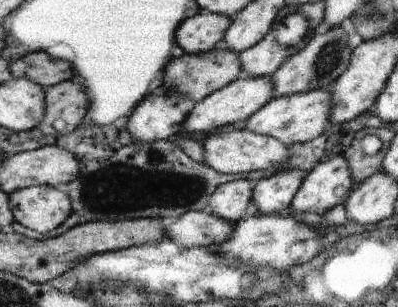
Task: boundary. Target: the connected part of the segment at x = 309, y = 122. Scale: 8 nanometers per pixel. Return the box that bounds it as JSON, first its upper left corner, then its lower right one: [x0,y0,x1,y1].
[245,86,332,147]

